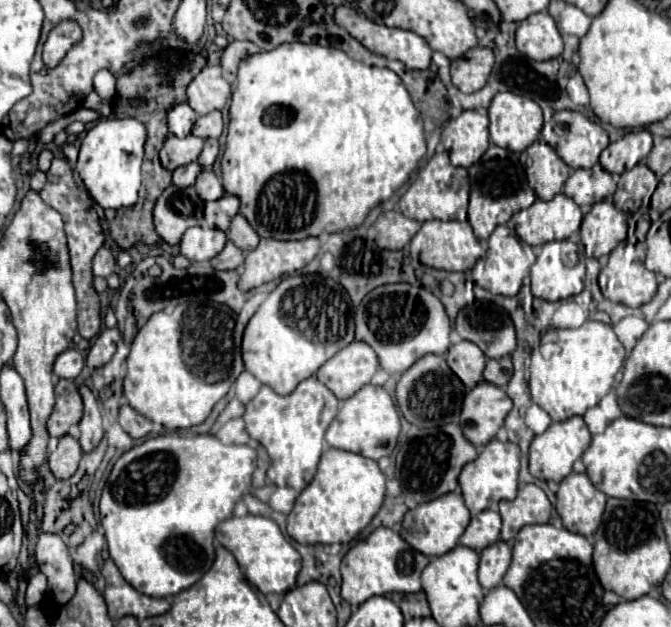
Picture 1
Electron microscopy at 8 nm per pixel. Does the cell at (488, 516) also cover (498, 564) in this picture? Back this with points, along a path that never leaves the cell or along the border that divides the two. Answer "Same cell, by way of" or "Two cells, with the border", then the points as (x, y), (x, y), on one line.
Two cells, with the border (479, 553), (482, 552), (484, 548), (487, 548), (489, 545), (499, 542), (499, 539), (501, 539)

